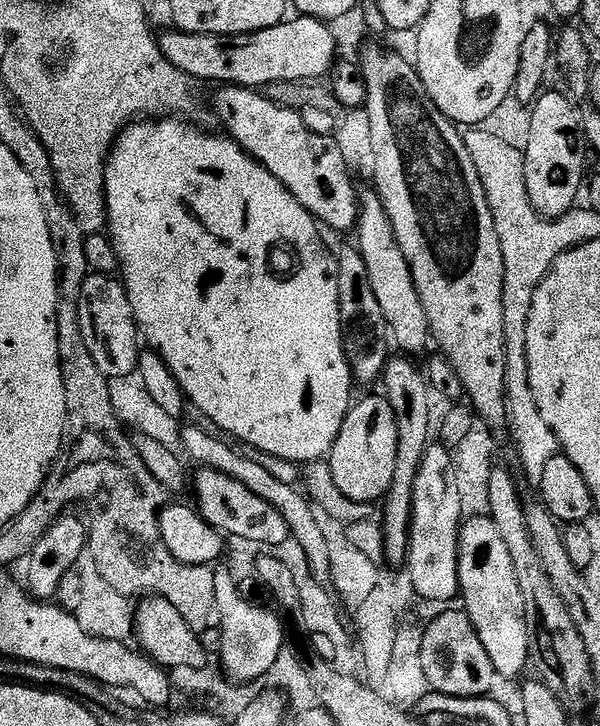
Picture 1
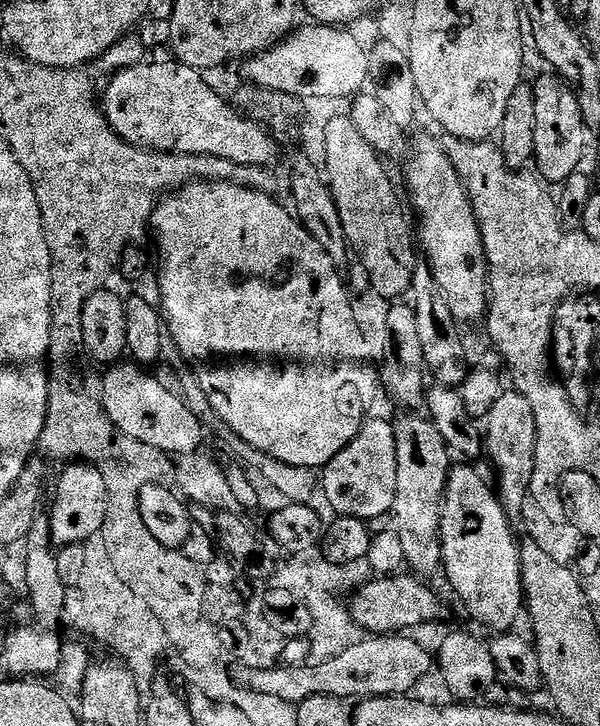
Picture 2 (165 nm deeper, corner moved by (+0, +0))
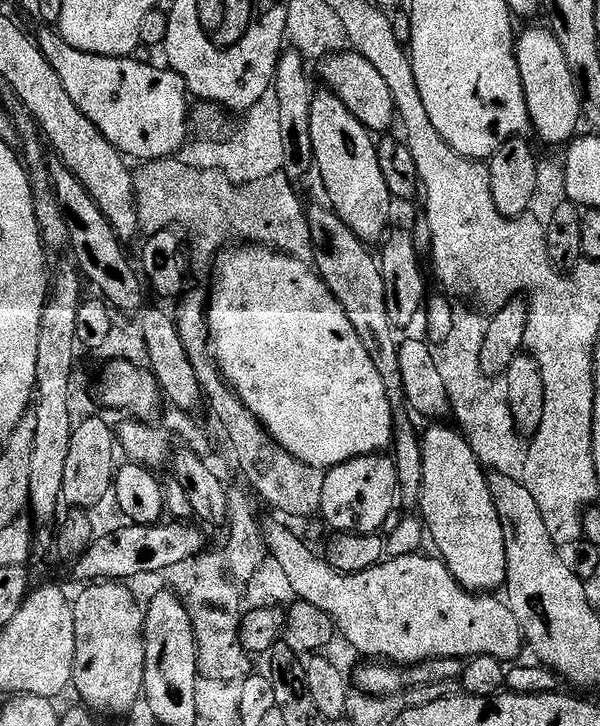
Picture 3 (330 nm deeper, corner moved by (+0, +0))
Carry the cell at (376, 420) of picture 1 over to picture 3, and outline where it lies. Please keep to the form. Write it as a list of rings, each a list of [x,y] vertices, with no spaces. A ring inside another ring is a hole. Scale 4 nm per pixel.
[[[391,455],[359,456],[325,471],[319,515],[333,533],[379,533],[390,512],[398,508],[399,487]]]

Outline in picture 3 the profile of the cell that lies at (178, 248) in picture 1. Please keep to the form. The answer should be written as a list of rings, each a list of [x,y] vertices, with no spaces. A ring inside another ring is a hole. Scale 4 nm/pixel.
[[[245,243],[243,246],[232,246],[221,251],[215,261],[215,269],[210,281],[208,298],[208,330],[212,342],[212,351],[220,364],[220,372],[235,391],[236,396],[258,418],[258,422],[294,458],[306,462],[315,468],[329,469],[342,462],[350,462],[359,456],[375,456],[391,449],[394,444],[394,409],[386,386],[382,386],[382,374],[374,366],[370,354],[366,354],[366,346],[362,346],[362,338],[358,338],[358,330],[346,318],[346,310],[330,294],[326,282],[320,277],[315,267],[309,266],[303,260],[295,260],[285,252],[277,252],[271,246]]]

